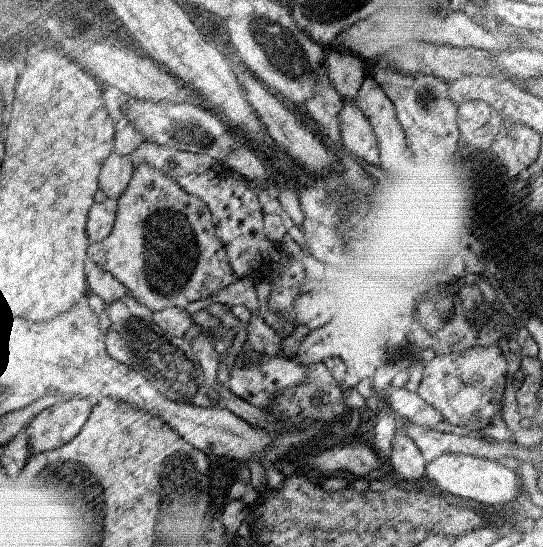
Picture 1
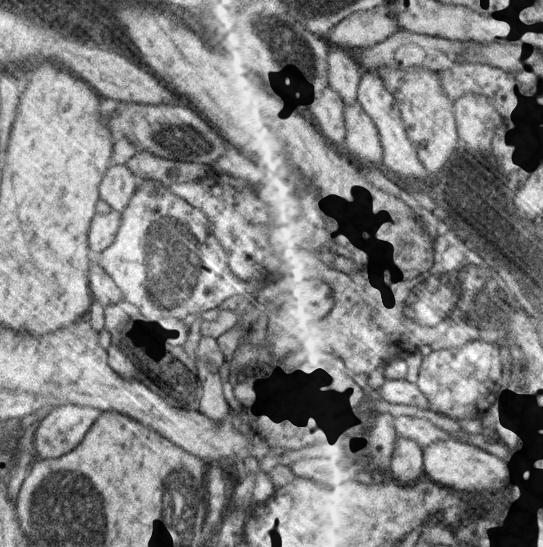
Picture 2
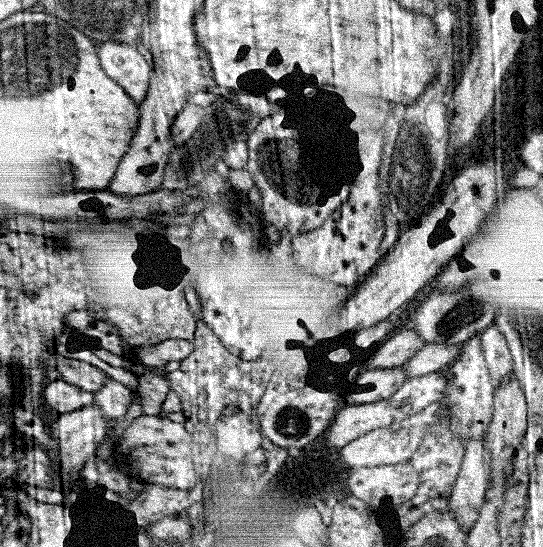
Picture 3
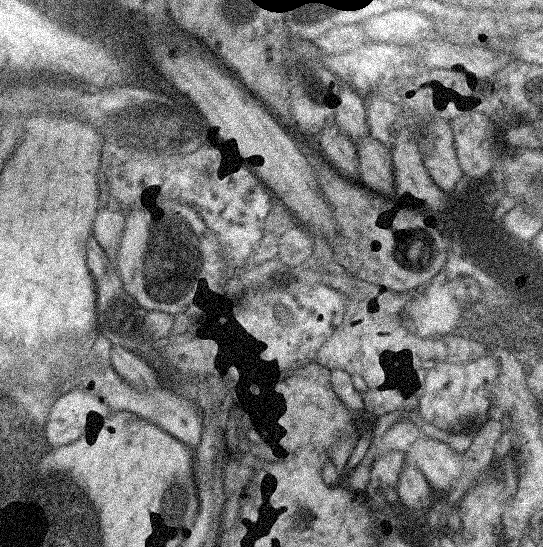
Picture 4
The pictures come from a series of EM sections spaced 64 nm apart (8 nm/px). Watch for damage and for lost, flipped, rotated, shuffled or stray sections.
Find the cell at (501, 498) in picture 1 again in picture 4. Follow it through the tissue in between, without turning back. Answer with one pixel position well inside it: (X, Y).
(442, 466)

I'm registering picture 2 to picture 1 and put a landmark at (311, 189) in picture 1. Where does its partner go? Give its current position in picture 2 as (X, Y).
(308, 181)

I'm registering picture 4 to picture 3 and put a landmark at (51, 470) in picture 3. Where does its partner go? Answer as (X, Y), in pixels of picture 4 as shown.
(484, 491)

